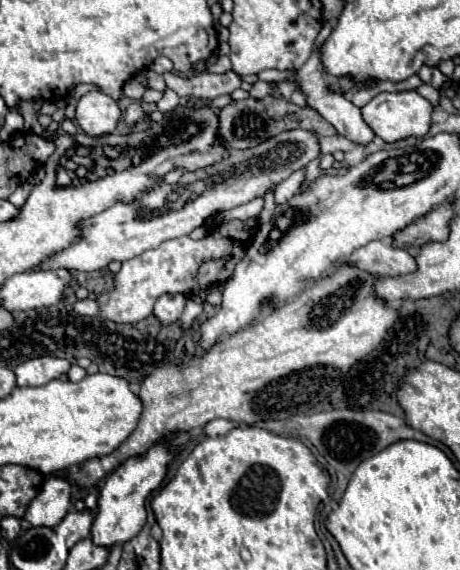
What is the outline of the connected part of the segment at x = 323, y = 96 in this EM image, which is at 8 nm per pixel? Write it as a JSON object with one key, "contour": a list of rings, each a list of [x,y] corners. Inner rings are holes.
{"contour":[[[324,21],[322,29],[320,29],[320,33],[318,33],[318,41],[316,41],[316,47],[314,47],[314,55],[304,63],[304,67],[300,67],[300,69],[298,69],[296,81],[302,85],[302,91],[304,91],[304,93],[306,93],[306,97],[308,97],[308,105],[310,105],[310,107],[314,107],[314,109],[316,109],[316,111],[326,119],[326,121],[330,121],[330,123],[334,125],[334,129],[336,129],[340,135],[344,135],[346,139],[350,139],[350,141],[354,141],[354,143],[358,143],[358,145],[368,145],[376,135],[374,135],[374,131],[366,125],[366,121],[362,119],[360,109],[358,109],[356,105],[352,105],[344,95],[338,95],[338,93],[328,91],[326,81],[324,81],[324,75],[322,75],[320,49],[322,49],[322,45],[324,45],[324,41],[326,41],[326,37],[330,35],[332,27],[334,27],[334,21]]]}

